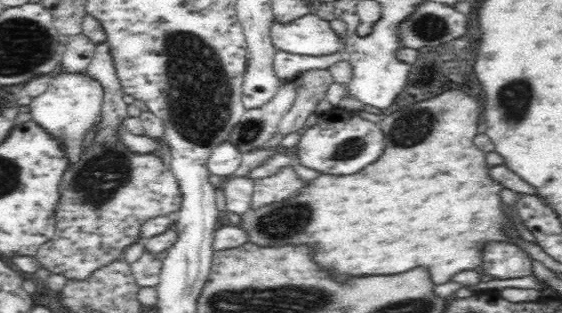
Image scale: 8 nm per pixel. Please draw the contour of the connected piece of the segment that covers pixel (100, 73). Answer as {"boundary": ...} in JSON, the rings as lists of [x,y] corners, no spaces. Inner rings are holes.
{"boundary":[[[105,44],[95,46],[93,57],[88,63],[87,69],[83,74],[84,77],[88,77],[93,84],[97,84],[97,86],[101,87],[101,91],[103,93],[103,97],[101,97],[101,111],[99,111],[97,122],[90,127],[91,133],[89,133],[89,135],[91,135],[91,139],[89,139],[89,143],[85,143],[85,147],[82,147],[81,153],[79,153],[78,156],[79,159],[77,159],[77,161],[73,161],[73,163],[69,161],[69,163],[65,165],[65,169],[63,169],[61,177],[59,177],[59,183],[57,183],[57,201],[55,201],[52,209],[53,221],[55,221],[54,234],[51,238],[49,238],[49,241],[42,243],[42,246],[34,255],[36,265],[39,269],[45,269],[45,271],[49,271],[49,273],[53,273],[53,275],[61,275],[61,277],[63,277],[63,279],[67,279],[67,281],[89,281],[94,272],[99,271],[99,269],[105,267],[105,265],[113,263],[113,261],[122,259],[123,251],[125,251],[129,245],[133,245],[133,243],[137,243],[142,239],[142,226],[149,219],[159,215],[169,215],[171,213],[175,213],[178,208],[178,203],[180,202],[177,182],[174,180],[174,177],[170,175],[168,168],[163,165],[160,157],[156,157],[152,152],[138,153],[137,151],[132,151],[124,143],[123,138],[121,138],[121,127],[123,126],[124,120],[128,117],[127,104],[125,104],[122,99],[124,95],[123,89],[121,84],[119,84],[119,80],[117,80],[113,62],[112,59],[110,59],[108,47],[106,47]]]}

